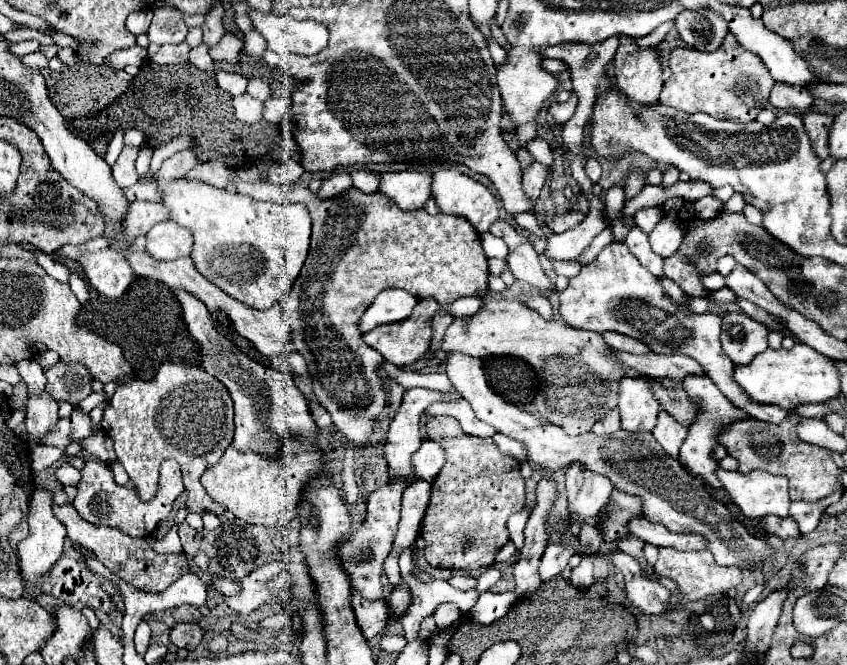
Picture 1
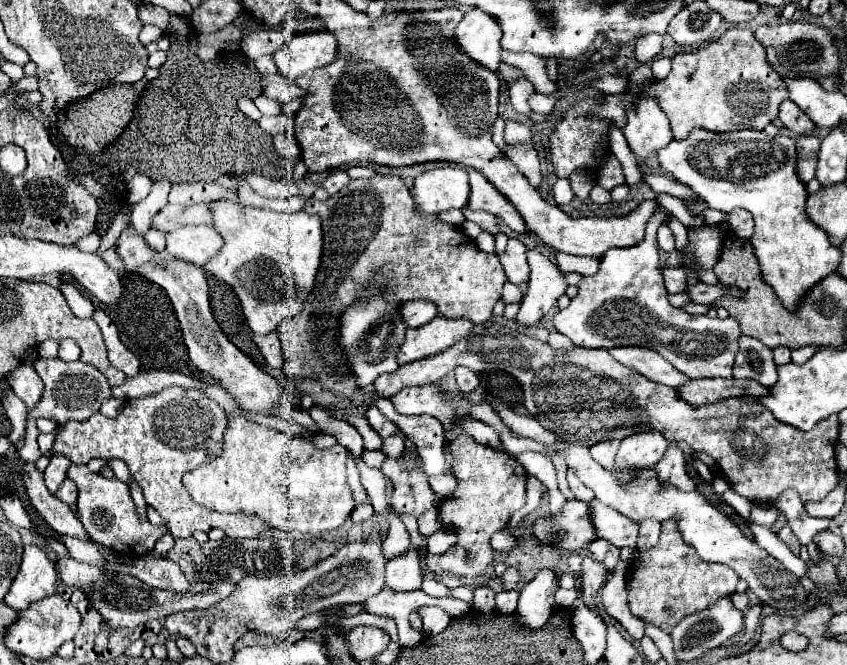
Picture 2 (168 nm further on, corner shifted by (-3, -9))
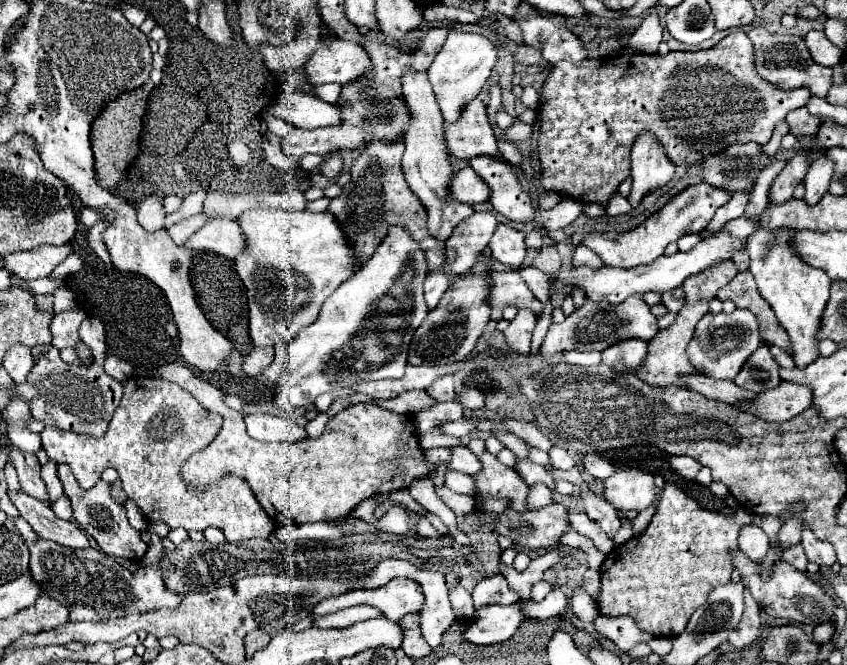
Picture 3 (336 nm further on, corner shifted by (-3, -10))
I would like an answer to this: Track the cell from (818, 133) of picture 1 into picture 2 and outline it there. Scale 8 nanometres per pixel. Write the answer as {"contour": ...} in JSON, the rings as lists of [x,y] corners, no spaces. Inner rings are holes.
{"contour":[[[801,136],[797,140],[797,176],[801,182],[809,182],[811,178],[815,178],[819,144],[821,142],[815,136]]]}

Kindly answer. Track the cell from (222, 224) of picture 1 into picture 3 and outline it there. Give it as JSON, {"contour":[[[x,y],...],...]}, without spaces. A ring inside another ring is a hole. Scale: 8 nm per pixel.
{"contour":[[[251,209],[239,215],[239,227],[241,233],[245,233],[245,253],[241,253],[241,257],[235,259],[235,271],[241,277],[245,289],[247,289],[247,305],[249,305],[249,337],[253,341],[255,347],[265,347],[265,345],[279,345],[279,343],[291,343],[297,333],[307,327],[309,323],[313,323],[317,319],[317,313],[323,305],[323,301],[343,283],[349,279],[349,275],[353,275],[351,267],[355,263],[355,253],[353,249],[347,245],[341,227],[337,225],[335,217],[331,213],[309,213],[309,211],[283,211],[283,209]]]}

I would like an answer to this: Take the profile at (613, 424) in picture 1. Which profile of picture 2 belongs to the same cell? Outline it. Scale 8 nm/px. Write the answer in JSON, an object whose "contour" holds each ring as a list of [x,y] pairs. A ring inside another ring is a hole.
{"contour":[[[609,440],[609,442],[599,442],[599,444],[591,446],[589,452],[591,452],[593,460],[597,460],[605,470],[613,470],[617,448],[619,448],[619,440]]]}

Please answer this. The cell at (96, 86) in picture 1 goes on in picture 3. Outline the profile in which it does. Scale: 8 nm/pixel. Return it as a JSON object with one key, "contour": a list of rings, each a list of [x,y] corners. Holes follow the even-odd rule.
{"contour":[[[145,81],[141,87],[123,93],[93,121],[93,133],[89,135],[91,145],[93,145],[93,155],[95,155],[95,173],[97,173],[97,183],[109,191],[113,191],[119,181],[125,177],[125,171],[129,163],[137,157],[139,153],[139,133],[141,133],[141,117],[145,115],[145,101],[149,97],[149,91],[153,89],[153,81]]]}

